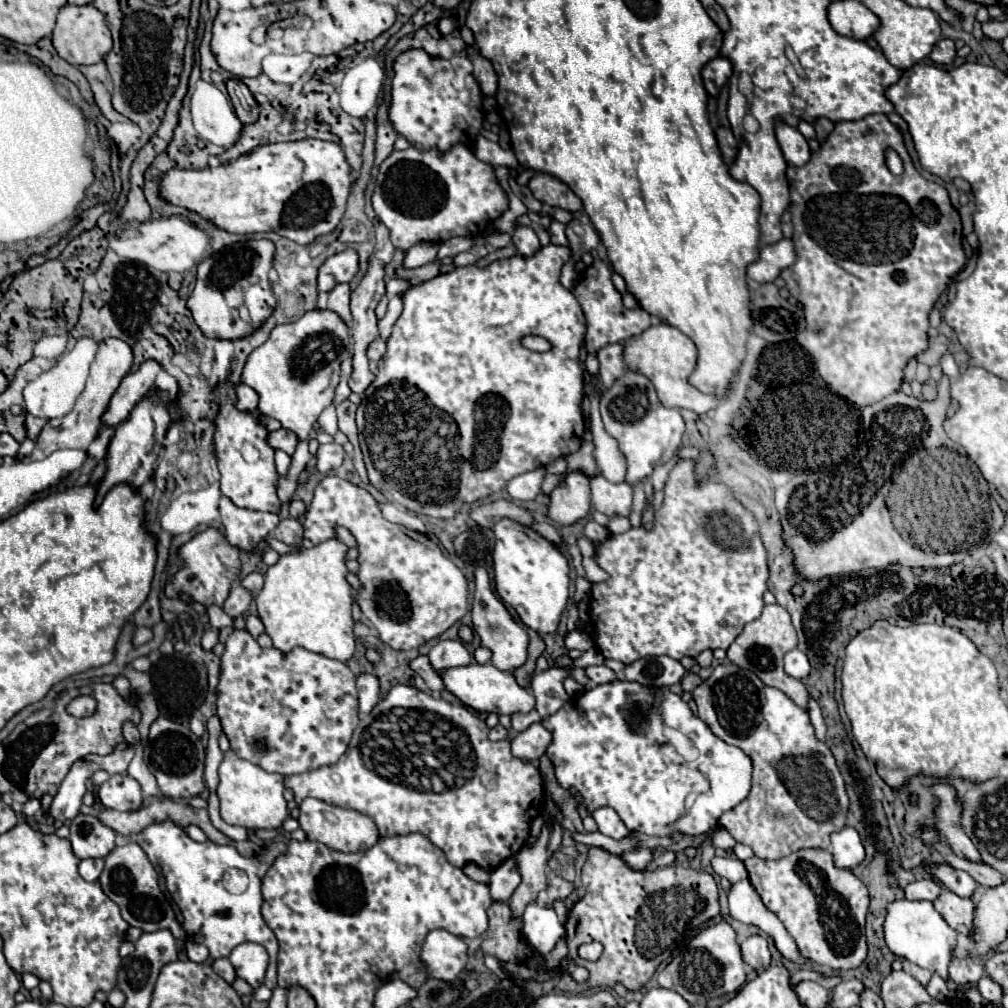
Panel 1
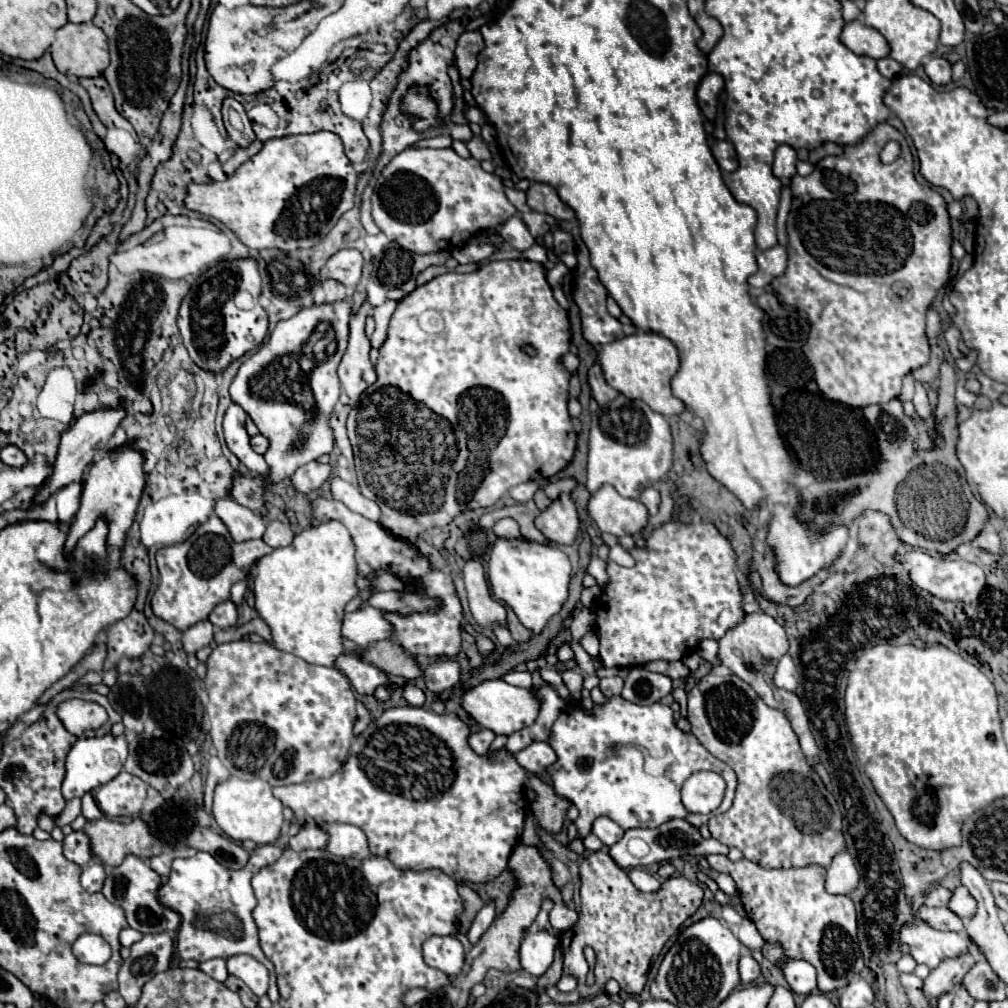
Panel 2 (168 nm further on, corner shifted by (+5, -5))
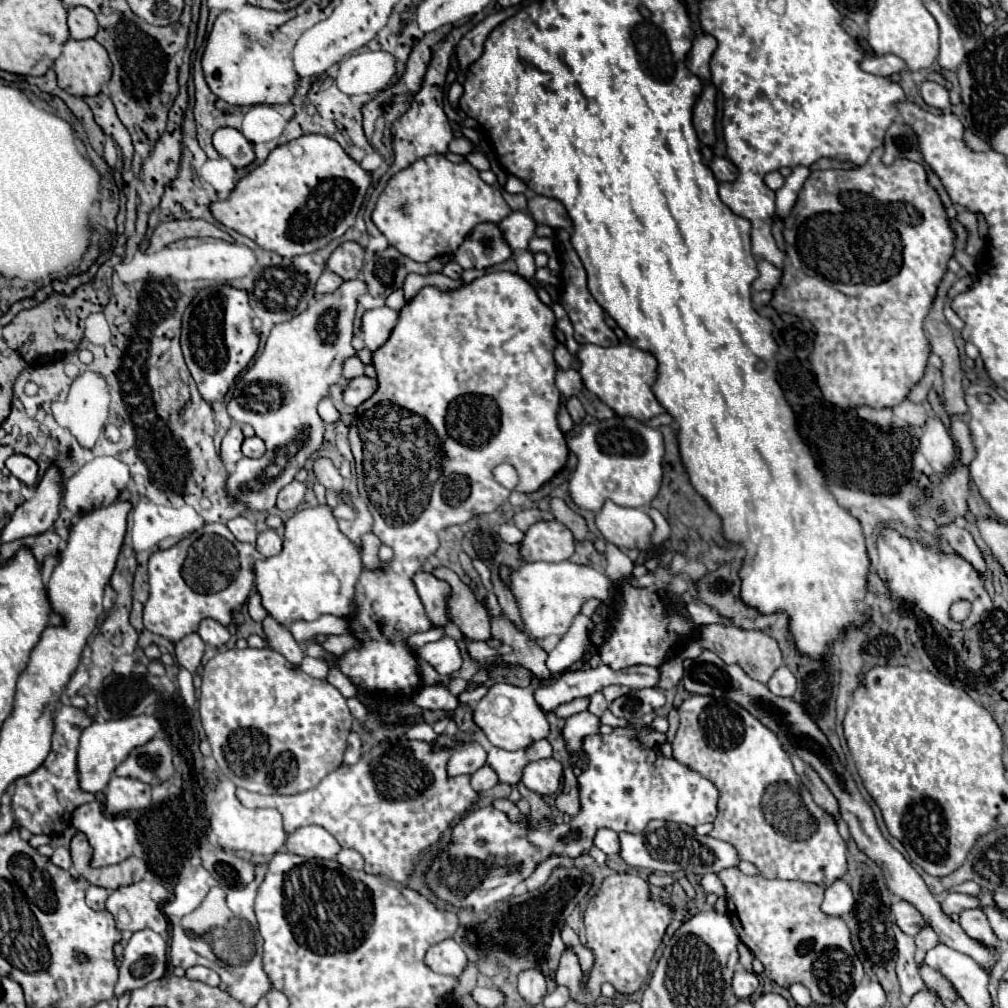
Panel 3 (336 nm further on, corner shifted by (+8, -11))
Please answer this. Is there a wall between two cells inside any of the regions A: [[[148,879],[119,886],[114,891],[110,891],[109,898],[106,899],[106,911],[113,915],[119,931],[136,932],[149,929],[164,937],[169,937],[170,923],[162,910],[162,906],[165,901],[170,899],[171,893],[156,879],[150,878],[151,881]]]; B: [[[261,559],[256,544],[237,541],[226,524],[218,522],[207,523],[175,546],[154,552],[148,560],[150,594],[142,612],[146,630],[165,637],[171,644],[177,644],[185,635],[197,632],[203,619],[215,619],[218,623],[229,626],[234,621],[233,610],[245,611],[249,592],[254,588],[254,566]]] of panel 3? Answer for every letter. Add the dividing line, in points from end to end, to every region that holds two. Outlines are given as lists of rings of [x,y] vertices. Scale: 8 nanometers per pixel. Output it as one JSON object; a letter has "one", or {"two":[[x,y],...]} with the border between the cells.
{"A":"one","B":"one"}

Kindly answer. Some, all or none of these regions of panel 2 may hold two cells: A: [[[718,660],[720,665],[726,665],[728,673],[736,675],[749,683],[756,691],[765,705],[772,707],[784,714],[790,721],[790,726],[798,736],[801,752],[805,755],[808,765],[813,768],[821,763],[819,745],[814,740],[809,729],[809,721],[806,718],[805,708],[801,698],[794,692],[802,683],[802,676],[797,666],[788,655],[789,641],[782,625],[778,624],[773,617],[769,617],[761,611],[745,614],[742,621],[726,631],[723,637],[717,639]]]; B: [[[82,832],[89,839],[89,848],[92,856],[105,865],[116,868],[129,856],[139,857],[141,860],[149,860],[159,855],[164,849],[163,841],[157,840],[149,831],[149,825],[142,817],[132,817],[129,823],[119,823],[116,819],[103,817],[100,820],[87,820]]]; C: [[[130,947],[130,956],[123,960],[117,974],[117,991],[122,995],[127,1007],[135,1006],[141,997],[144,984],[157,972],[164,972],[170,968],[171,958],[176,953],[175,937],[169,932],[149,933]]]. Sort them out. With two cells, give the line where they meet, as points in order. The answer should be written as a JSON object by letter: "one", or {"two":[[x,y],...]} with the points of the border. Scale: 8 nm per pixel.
{"A":{"two":[[787,654],[777,662],[773,682],[780,688],[793,692]]},"B":"one","C":"one"}

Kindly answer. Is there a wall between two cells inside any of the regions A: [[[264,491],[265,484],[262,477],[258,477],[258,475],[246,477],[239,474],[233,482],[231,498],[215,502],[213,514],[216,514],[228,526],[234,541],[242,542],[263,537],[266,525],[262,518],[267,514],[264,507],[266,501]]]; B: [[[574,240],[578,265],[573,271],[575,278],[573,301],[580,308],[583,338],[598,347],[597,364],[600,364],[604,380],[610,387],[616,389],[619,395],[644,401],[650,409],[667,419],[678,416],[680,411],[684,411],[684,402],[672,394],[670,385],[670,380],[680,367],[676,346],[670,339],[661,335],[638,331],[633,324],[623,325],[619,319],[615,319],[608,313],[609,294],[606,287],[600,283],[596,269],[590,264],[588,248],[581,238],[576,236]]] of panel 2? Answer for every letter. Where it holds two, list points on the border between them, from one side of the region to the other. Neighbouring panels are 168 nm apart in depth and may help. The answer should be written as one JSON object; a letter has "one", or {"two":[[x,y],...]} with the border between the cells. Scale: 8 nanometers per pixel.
{"A":{"two":[[231,498],[247,506],[262,516]]},"B":{"two":[[638,331],[617,338],[597,345]]}}

